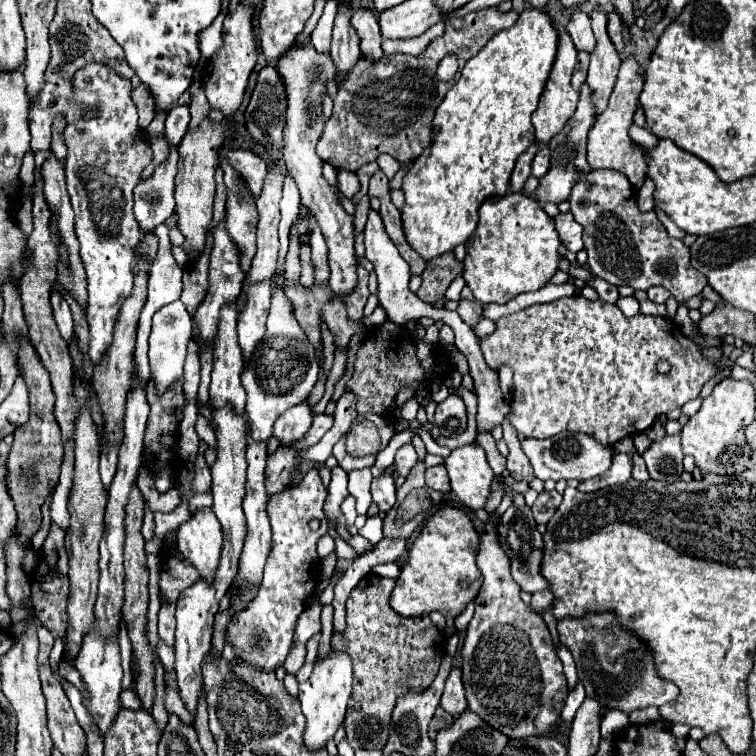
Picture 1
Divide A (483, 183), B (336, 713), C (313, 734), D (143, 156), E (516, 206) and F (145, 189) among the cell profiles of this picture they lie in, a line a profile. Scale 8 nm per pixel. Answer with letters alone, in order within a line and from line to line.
A
B C
D
E
F

